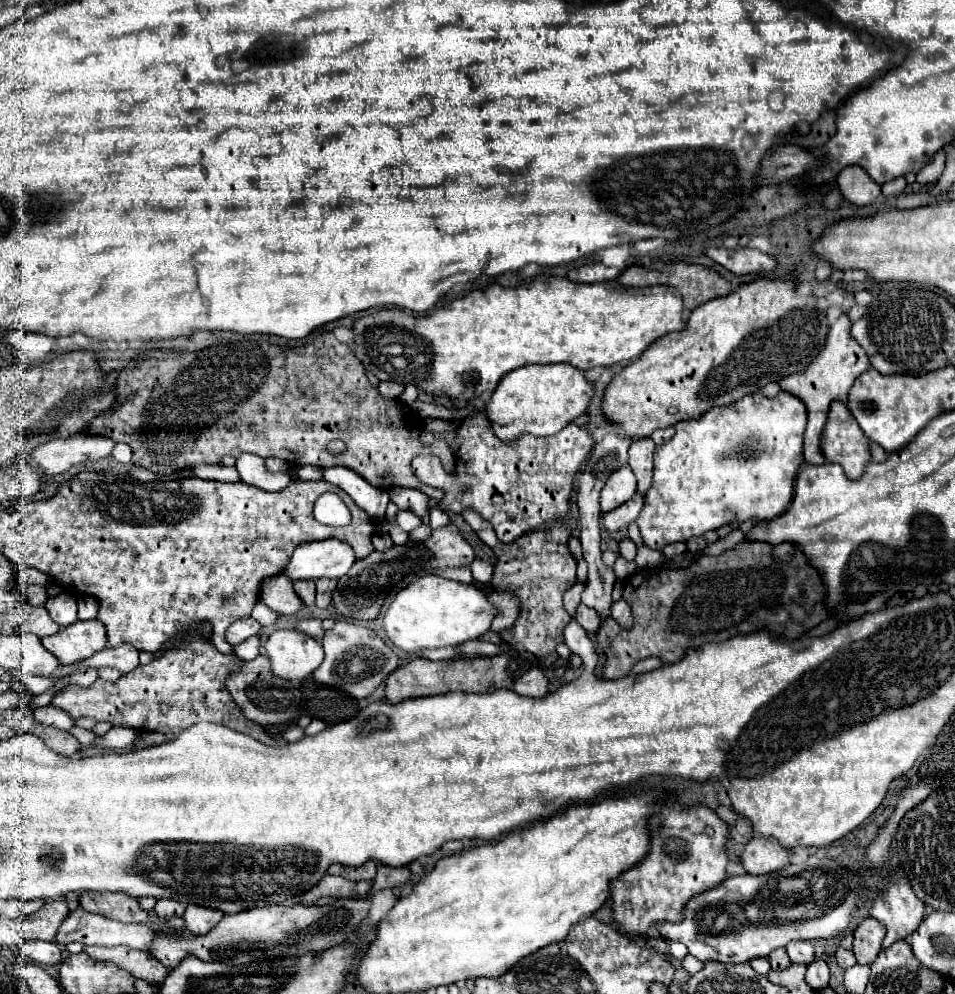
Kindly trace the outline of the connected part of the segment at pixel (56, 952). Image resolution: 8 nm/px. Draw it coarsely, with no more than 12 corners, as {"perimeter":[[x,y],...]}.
{"perimeter":[[31,940],[19,948],[35,964],[61,962],[57,942]]}

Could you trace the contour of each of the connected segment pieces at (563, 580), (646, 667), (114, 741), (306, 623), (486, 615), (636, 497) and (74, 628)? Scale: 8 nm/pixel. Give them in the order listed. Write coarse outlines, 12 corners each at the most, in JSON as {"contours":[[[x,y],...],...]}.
{"contours":[[[475,510],[463,518],[497,556],[491,586],[521,598],[501,634],[549,668],[577,582],[571,528],[501,544]],[[661,658],[639,660],[631,669],[631,674],[645,674],[661,668]],[[115,726],[99,736],[93,748],[133,746],[137,732]],[[297,620],[297,630],[321,638],[321,620]],[[435,574],[385,614],[407,654],[481,640],[497,616],[477,584]],[[643,494],[603,514],[603,526],[609,532],[621,530],[639,516]],[[79,620],[41,642],[61,664],[103,650],[99,620]]]}

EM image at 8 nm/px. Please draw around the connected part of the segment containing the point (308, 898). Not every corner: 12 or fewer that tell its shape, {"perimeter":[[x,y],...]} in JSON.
{"perimeter":[[325,874],[297,902],[311,906],[323,896],[363,898],[371,882]]}

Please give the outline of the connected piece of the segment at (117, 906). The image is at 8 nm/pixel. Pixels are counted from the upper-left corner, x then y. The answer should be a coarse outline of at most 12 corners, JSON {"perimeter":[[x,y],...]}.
{"perimeter":[[83,892],[83,910],[117,922],[145,922],[149,912],[125,892]]}

